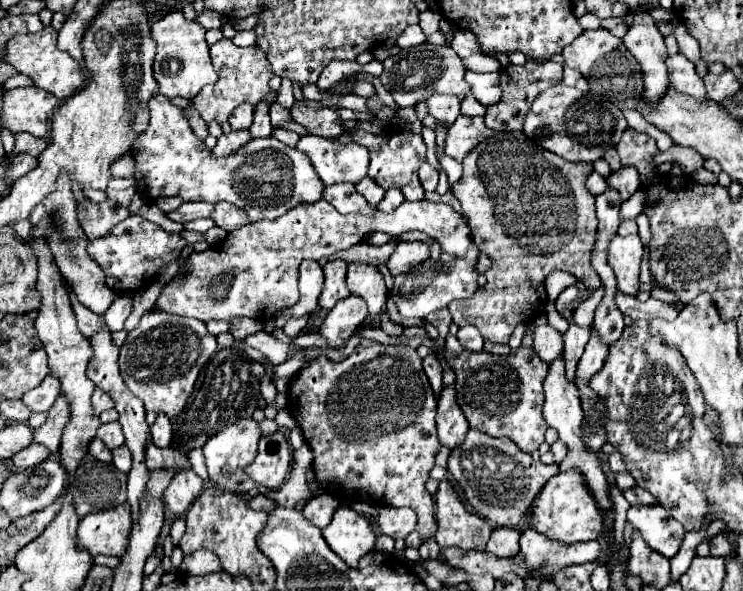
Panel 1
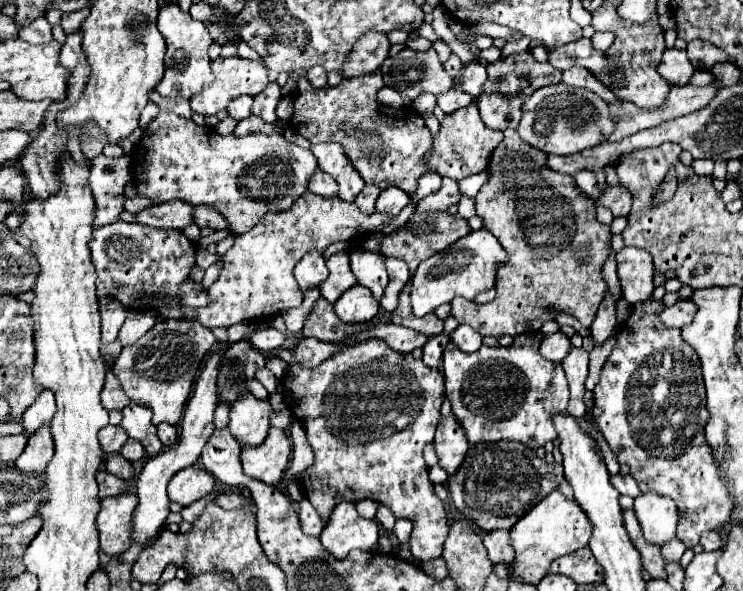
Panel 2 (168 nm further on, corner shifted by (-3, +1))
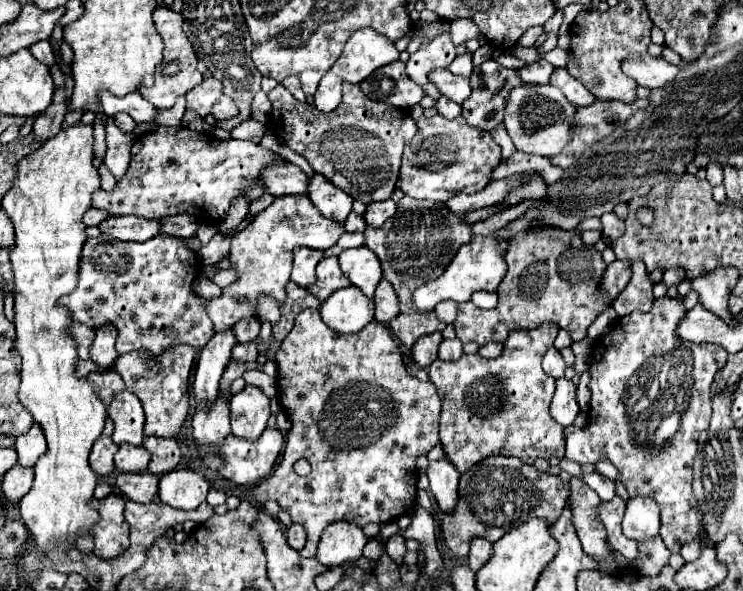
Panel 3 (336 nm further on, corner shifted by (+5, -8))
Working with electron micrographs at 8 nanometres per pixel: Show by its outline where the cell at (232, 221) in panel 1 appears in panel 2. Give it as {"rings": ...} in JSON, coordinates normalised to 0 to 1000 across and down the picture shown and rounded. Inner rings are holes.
{"rings":[[[265,349],[262,359],[262,379],[268,386],[279,382],[284,389],[308,389],[308,376],[306,369],[287,349]]]}

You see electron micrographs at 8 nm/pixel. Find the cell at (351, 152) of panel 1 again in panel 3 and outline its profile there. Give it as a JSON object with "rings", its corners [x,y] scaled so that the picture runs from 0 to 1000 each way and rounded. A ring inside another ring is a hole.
{"rings":[[[424,296],[419,303],[413,333],[419,337],[419,343],[424,350],[429,350],[429,357],[440,371],[448,371],[454,377],[464,377],[467,364],[472,360],[475,337],[470,330],[464,330],[464,323],[448,316],[448,310],[437,306],[432,296]]]}

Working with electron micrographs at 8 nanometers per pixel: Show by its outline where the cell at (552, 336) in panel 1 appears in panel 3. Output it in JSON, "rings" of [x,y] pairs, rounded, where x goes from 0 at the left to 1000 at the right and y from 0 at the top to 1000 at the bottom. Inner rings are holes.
{"rings":[[[742,587],[742,591],[734,597],[734,604],[731,604],[731,624],[734,624],[736,635],[742,635],[742,638],[747,638],[747,641],[755,641],[755,638],[760,635],[758,604],[755,604],[755,597],[752,597],[747,587]]]}

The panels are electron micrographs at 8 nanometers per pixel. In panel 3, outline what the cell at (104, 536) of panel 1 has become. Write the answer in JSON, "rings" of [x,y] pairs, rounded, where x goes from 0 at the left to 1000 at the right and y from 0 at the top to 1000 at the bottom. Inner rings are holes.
{"rings":[[[149,834],[149,838],[144,838],[144,844],[125,844],[122,858],[133,868],[133,882],[122,895],[125,919],[128,919],[125,936],[136,946],[155,946],[155,942],[166,939],[166,932],[171,932],[171,926],[174,926],[174,885],[168,882],[168,871],[166,871],[168,841]]]}

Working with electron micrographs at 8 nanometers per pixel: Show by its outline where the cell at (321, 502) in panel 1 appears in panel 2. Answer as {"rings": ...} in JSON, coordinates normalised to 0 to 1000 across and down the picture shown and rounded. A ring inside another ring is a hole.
{"rings":[[[413,843],[402,849],[402,880],[405,880],[410,904],[419,904],[419,907],[429,907],[432,897],[437,893],[432,870],[421,860],[421,853]]]}

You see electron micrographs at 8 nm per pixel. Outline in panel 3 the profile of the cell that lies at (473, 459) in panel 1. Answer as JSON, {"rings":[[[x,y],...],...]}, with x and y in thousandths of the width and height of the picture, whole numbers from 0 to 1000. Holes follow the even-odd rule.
{"rings":[[[655,773],[629,804],[620,804],[612,871],[596,871],[596,909],[612,939],[626,939],[637,909],[653,909],[664,919],[712,878],[734,878],[739,888],[747,885],[763,844],[766,817],[758,817],[755,807],[728,800],[693,773]]]}

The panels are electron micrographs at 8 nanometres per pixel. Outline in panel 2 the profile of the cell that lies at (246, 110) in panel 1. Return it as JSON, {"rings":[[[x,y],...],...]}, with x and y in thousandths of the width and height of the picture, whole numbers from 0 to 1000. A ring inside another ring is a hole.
{"rings":[[[327,162],[327,166],[319,166],[316,173],[311,173],[311,179],[306,179],[306,190],[314,203],[327,203],[327,200],[335,200],[338,196],[338,176],[341,176],[341,166],[338,162]]]}

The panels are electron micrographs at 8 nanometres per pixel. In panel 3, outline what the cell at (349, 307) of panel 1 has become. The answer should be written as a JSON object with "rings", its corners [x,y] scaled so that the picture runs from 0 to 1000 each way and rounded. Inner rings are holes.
{"rings":[[[472,482],[467,489],[454,489],[440,509],[435,509],[429,530],[454,563],[483,563],[502,543],[502,509]]]}

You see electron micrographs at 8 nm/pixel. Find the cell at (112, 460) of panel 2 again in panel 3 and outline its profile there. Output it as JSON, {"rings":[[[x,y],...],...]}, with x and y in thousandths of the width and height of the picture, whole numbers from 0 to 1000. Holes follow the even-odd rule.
{"rings":[[[163,800],[157,807],[160,831],[184,851],[206,851],[214,831],[214,807],[201,800]]]}

